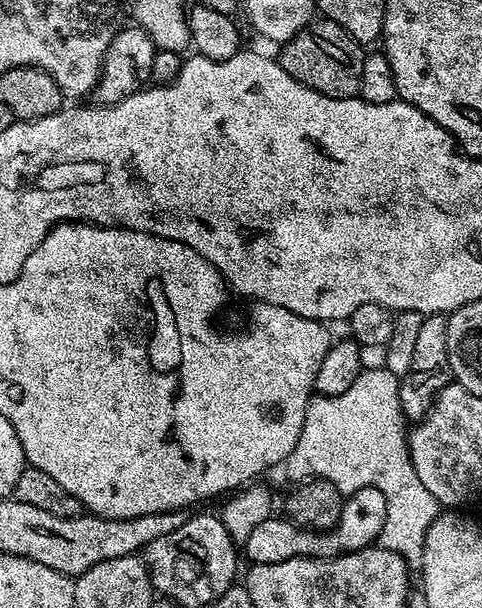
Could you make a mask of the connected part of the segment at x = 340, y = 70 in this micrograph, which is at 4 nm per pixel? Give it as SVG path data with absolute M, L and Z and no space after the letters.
M319 17L305 26L295 38L288 40L281 50L282 55L277 55L276 61L282 65L284 72L288 72L288 76L300 80L300 84L333 98L352 98L359 93L361 72L364 71L364 50L360 43L348 36L348 32L344 32L344 28L340 28L340 24Z

